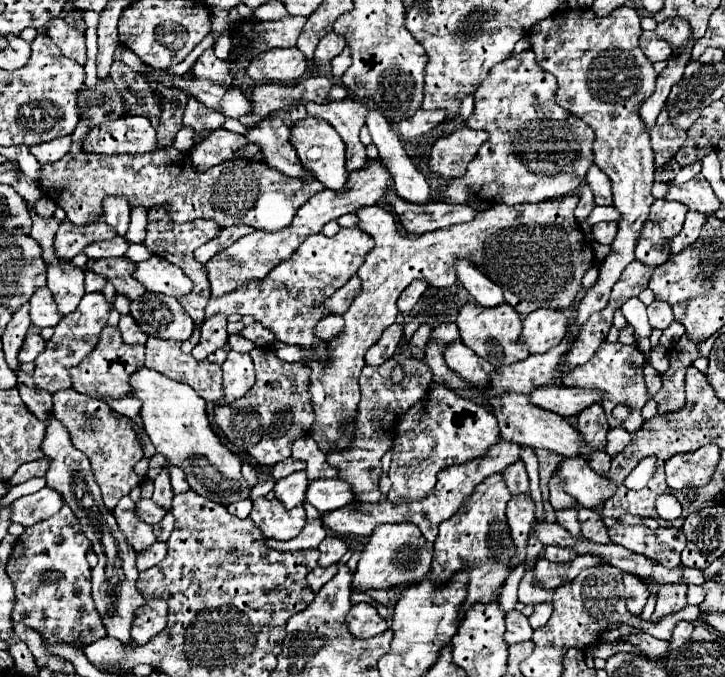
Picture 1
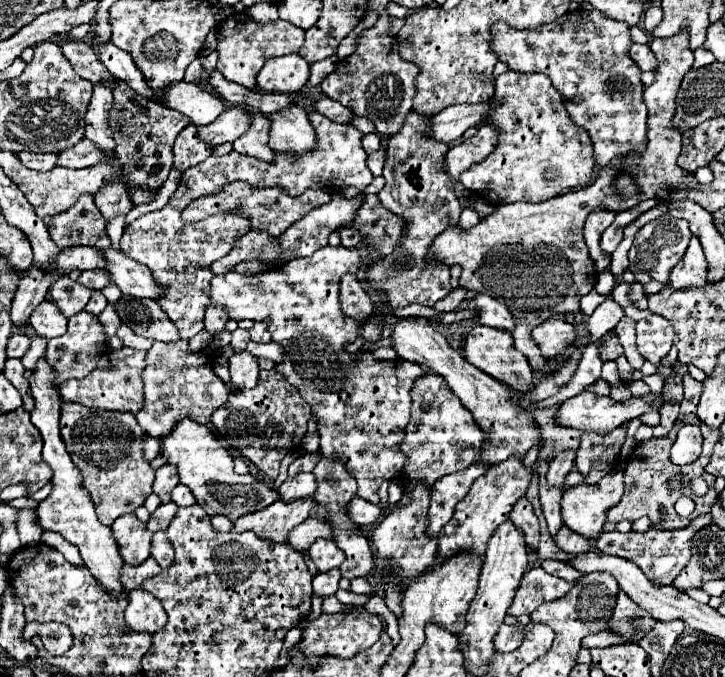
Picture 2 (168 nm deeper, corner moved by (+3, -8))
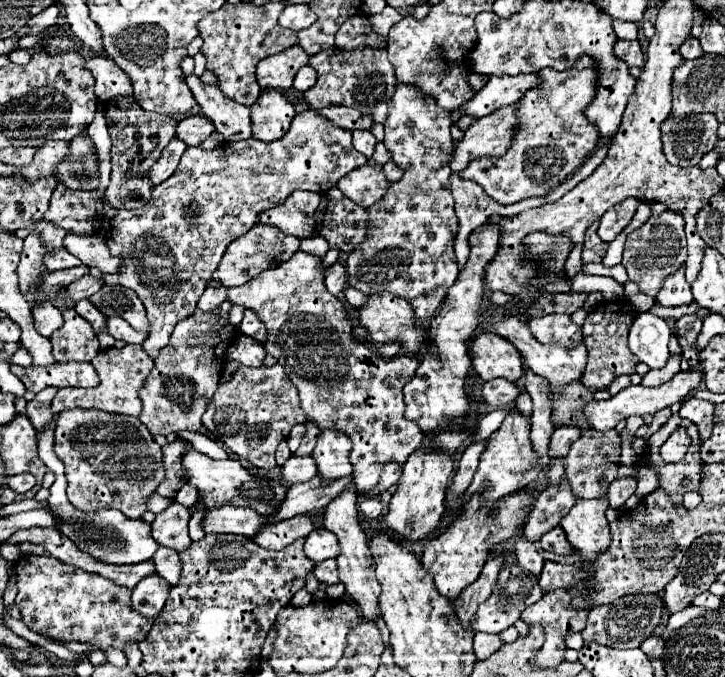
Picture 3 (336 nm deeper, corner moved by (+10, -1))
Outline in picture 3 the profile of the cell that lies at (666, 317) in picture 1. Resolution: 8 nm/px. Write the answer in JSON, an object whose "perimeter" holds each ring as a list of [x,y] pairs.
{"perimeter":[[[649,311],[635,313],[629,331],[629,349],[639,361],[649,365],[651,369],[663,367],[669,357],[669,339],[671,329],[663,317],[657,317]]]}

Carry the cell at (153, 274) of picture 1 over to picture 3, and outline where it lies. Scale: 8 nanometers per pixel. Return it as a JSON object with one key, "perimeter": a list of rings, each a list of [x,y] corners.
{"perimeter":[[[67,235],[65,247],[69,253],[79,257],[83,265],[97,267],[101,273],[121,273],[123,259],[111,255],[105,239],[99,235]]]}

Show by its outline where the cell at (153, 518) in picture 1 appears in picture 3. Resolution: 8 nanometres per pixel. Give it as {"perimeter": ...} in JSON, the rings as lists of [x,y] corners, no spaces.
{"perimeter":[[[173,501],[167,511],[155,515],[155,521],[151,523],[153,539],[159,545],[165,545],[165,547],[171,547],[175,551],[181,551],[183,547],[187,547],[191,543],[191,537],[187,533],[189,517],[191,517],[189,511],[183,505]]]}

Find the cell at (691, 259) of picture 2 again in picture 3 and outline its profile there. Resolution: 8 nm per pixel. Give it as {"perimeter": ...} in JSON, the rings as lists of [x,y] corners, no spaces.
{"perimeter":[[[685,265],[665,279],[661,291],[657,293],[657,301],[661,305],[687,305],[693,301],[691,285],[685,279]]]}

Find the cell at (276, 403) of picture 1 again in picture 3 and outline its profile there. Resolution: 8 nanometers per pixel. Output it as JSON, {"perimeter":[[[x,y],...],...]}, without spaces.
{"perimeter":[[[275,363],[273,367],[245,367],[245,371],[237,371],[231,381],[219,385],[219,389],[215,391],[211,403],[207,405],[207,411],[203,415],[203,425],[219,439],[223,441],[235,455],[239,455],[241,459],[247,459],[251,465],[255,467],[263,467],[263,469],[271,469],[275,467],[275,451],[277,445],[287,439],[291,427],[295,423],[301,423],[305,419],[301,407],[299,407],[299,393],[297,387],[291,383],[291,379],[285,375],[283,367],[279,363]]]}

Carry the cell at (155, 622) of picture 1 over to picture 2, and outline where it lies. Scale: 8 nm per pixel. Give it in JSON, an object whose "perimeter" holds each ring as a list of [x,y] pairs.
{"perimeter":[[[140,588],[130,592],[130,604],[124,614],[126,614],[126,622],[130,628],[146,630],[150,634],[160,630],[168,620],[158,598],[154,598],[152,594],[148,594],[146,590],[140,590]]]}

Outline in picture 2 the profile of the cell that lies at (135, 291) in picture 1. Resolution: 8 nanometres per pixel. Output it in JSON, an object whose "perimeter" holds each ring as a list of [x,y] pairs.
{"perimeter":[[[84,270],[78,278],[78,284],[94,290],[102,290],[106,284],[110,284],[110,276],[106,270]]]}

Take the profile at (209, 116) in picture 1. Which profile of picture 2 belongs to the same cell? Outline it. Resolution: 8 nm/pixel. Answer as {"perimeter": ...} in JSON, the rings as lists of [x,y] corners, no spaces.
{"perimeter":[[[194,124],[186,126],[186,130],[178,134],[172,150],[174,150],[174,168],[182,172],[190,166],[196,166],[198,162],[202,162],[212,154],[212,146],[208,146],[196,136]]]}

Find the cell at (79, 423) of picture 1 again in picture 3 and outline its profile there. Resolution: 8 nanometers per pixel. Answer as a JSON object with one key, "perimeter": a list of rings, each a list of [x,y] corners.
{"perimeter":[[[65,409],[57,415],[55,427],[55,453],[65,465],[67,497],[73,507],[81,511],[119,509],[129,519],[139,519],[145,511],[145,499],[157,489],[157,483],[165,477],[161,463],[161,447],[153,441],[149,429],[133,415],[117,415],[101,409]]]}

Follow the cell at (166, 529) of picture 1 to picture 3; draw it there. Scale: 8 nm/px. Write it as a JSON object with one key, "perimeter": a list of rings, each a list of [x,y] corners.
{"perimeter":[[[159,547],[157,553],[153,555],[153,561],[155,561],[155,567],[157,567],[157,573],[169,581],[171,585],[175,585],[179,581],[179,573],[181,573],[181,561],[177,557],[177,551],[169,549],[169,547]]]}

